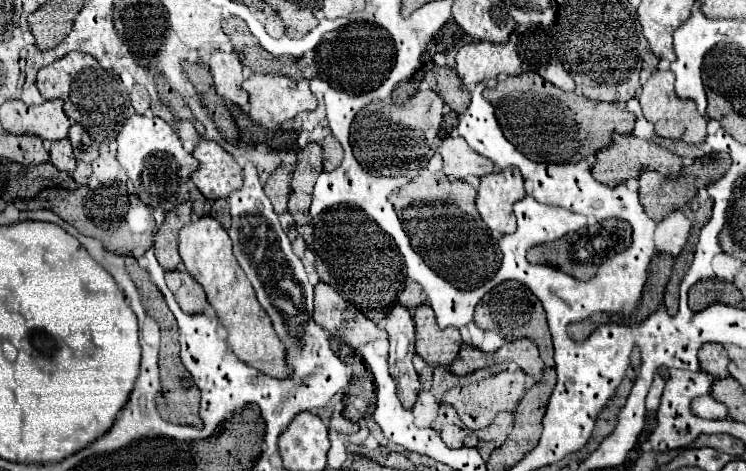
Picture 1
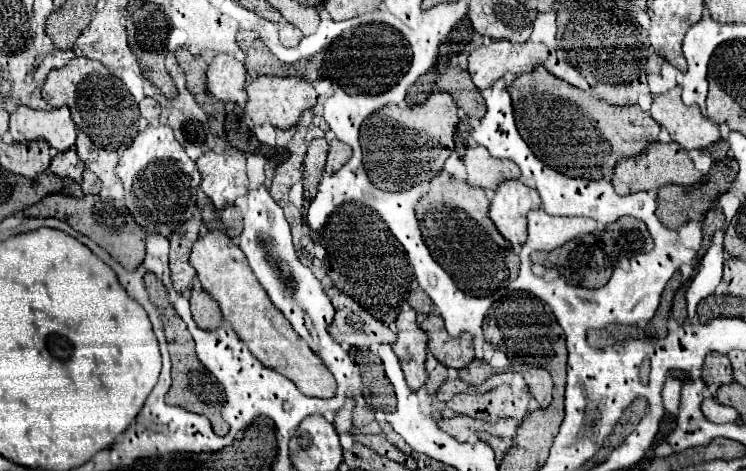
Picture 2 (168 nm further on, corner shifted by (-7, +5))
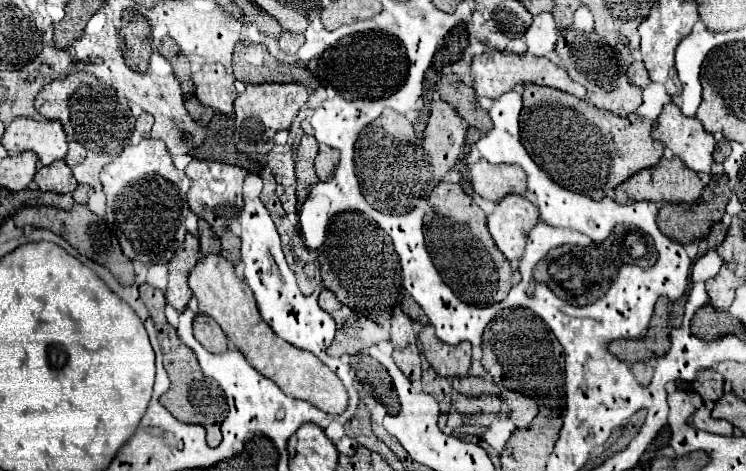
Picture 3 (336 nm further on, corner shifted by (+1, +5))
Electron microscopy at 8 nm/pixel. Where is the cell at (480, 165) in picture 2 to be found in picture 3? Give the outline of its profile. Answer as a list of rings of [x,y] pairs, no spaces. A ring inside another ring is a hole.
[[[484,158],[474,162],[470,168],[470,182],[474,192],[482,198],[498,202],[506,194],[526,192],[526,174],[514,164],[490,164]]]

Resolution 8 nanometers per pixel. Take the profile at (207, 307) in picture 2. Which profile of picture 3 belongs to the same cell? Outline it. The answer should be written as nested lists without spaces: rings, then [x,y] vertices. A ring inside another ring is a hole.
[[[196,314],[196,318],[194,318],[194,336],[210,352],[224,352],[224,348],[228,348],[222,328],[216,324],[216,320],[210,320],[210,316]]]

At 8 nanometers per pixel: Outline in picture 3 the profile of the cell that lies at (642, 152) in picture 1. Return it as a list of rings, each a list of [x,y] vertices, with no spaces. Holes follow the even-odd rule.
[[[674,156],[674,158],[660,158],[660,162],[652,168],[646,168],[642,172],[636,172],[634,176],[630,176],[628,180],[624,180],[622,184],[618,184],[618,188],[614,188],[614,200],[618,204],[630,204],[630,202],[638,202],[638,200],[654,200],[654,202],[694,202],[700,192],[702,192],[704,184],[700,182],[700,178],[696,176],[694,170],[686,168],[684,162]]]

